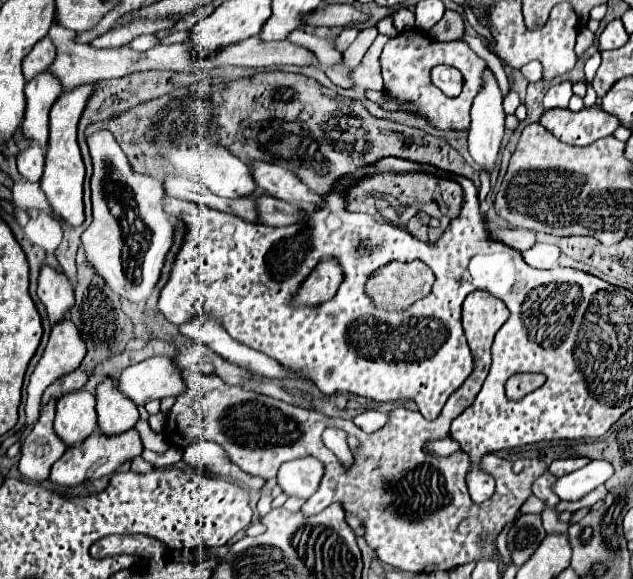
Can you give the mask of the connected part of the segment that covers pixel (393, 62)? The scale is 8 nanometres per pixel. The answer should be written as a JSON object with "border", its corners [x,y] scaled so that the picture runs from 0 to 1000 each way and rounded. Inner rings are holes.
{"border":[[[664,50],[641,54],[610,74],[610,81],[600,95],[600,116],[603,116],[610,161],[626,168],[629,174],[651,178],[651,185],[645,185],[645,192],[676,202],[676,209],[695,223],[739,223],[739,192],[742,192],[749,164],[755,161],[755,154],[761,147],[758,126],[765,123],[768,105],[761,98],[755,98],[736,71],[698,74],[698,71],[676,64],[673,54],[664,54]],[[692,109],[727,119],[727,126],[733,133],[733,154],[724,168],[705,168],[689,147],[682,147],[679,119]]]}

